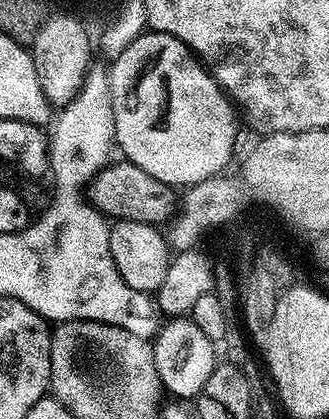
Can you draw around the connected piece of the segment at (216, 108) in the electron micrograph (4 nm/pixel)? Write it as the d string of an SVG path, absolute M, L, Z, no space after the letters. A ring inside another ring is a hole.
M147 30L139 38L135 38L135 42L131 42L131 46L127 46L127 50L123 50L123 54L119 54L108 65L109 85L111 86L111 102L113 103L113 117L115 118L115 144L122 152L124 159L130 164L139 166L139 170L147 170L147 174L151 174L151 178L159 178L159 182L170 186L192 186L201 184L207 178L216 176L226 171L225 167L229 164L229 159L233 156L233 143L237 140L237 124L233 121L233 112L235 116L235 108L228 96L221 91L216 80L209 75L204 64L189 51L189 48L183 42L179 42L179 38L175 38L171 34L163 34L162 32L154 32Z

